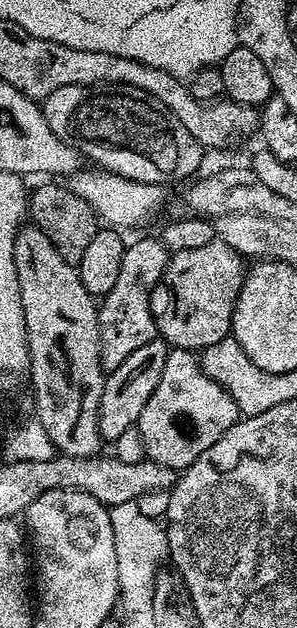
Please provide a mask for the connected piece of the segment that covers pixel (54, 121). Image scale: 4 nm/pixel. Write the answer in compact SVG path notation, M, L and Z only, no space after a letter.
M57 88L42 99L41 105L49 128L62 142L70 142L84 159L92 158L92 163L113 174L138 182L168 184L200 173L205 147L189 136L189 128L177 116L137 88Z

